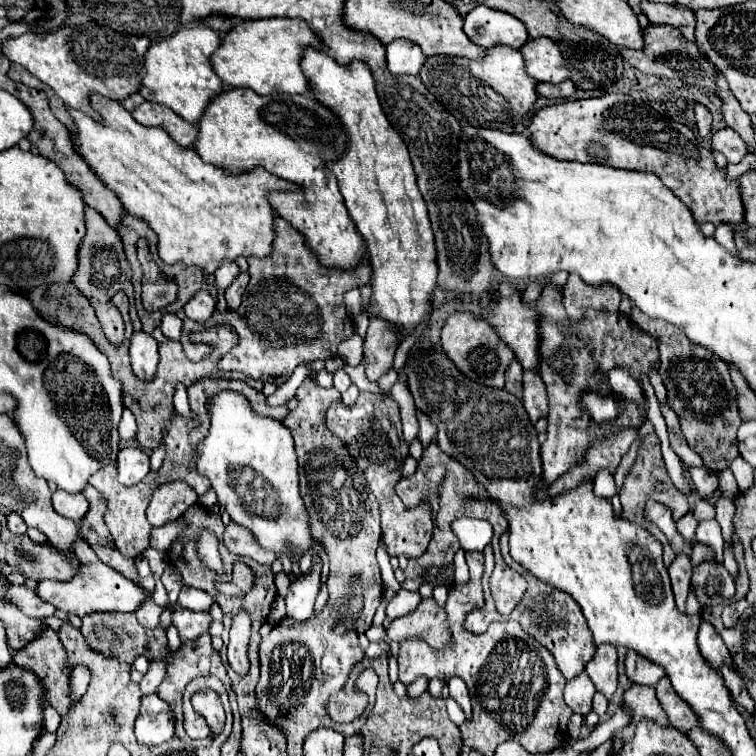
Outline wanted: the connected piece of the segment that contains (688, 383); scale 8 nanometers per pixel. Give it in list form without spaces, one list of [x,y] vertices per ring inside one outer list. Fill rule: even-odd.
[[[633,308],[631,320],[647,334],[655,336],[659,342],[661,354],[661,380],[667,388],[667,400],[673,412],[679,416],[683,434],[691,450],[695,450],[701,458],[705,468],[713,472],[725,470],[731,460],[737,458],[737,428],[741,426],[741,418],[737,412],[737,392],[729,378],[729,368],[723,364],[713,352],[707,348],[699,348],[691,344],[679,328],[667,324],[663,320],[653,320]]]

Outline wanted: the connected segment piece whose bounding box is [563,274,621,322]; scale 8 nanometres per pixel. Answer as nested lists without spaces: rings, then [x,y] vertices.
[[[575,274],[569,276],[569,282],[563,288],[563,306],[573,322],[583,320],[587,308],[597,312],[619,312],[619,302],[621,292],[617,288],[611,288],[609,284],[603,288],[591,288],[589,284],[583,284],[583,280],[579,280]]]

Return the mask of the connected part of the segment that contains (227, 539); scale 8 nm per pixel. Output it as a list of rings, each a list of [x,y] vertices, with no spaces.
[[[229,524],[225,528],[223,542],[233,554],[249,556],[249,558],[253,558],[253,560],[257,560],[259,564],[265,564],[265,566],[271,566],[275,562],[275,558],[277,558],[273,552],[267,552],[267,550],[259,548],[255,544],[251,532],[247,532],[247,528],[239,528],[237,524]]]

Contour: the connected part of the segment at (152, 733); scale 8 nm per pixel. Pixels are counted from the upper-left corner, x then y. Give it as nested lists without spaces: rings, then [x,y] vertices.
[[[149,694],[141,698],[141,710],[135,722],[137,742],[151,746],[163,744],[175,736],[175,716],[167,702],[163,702],[157,694]]]

